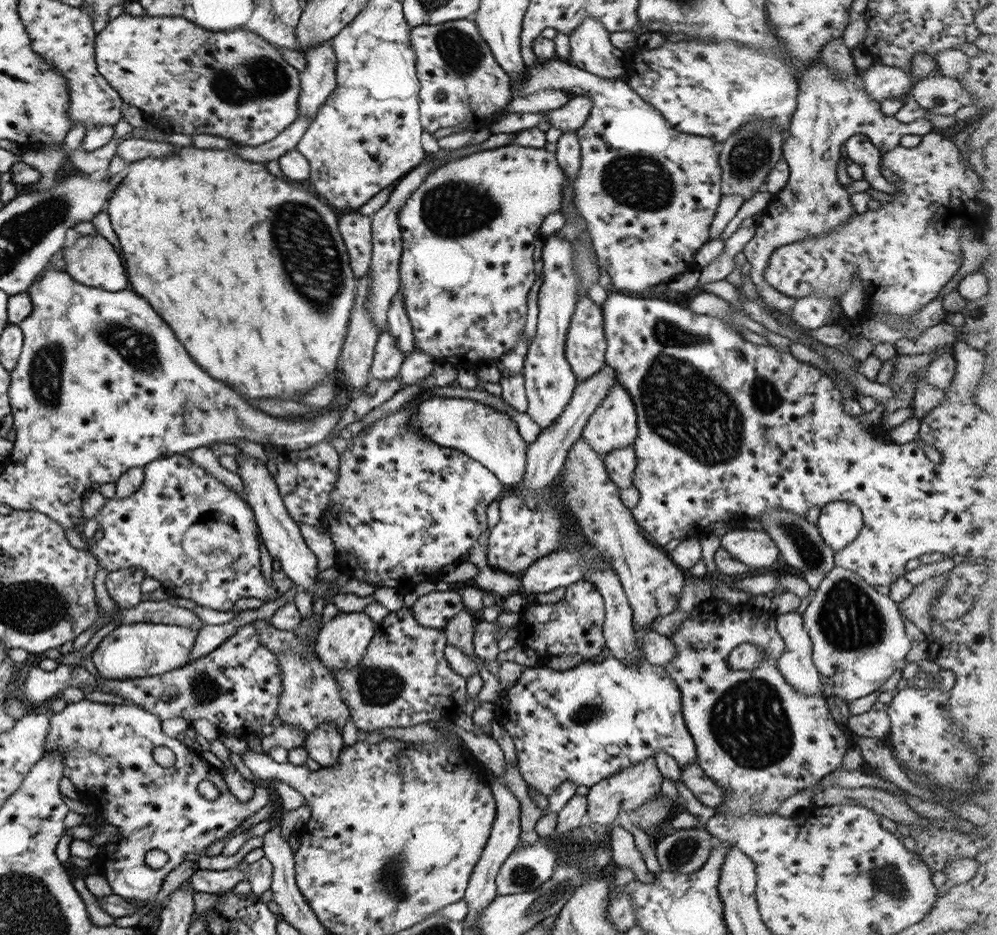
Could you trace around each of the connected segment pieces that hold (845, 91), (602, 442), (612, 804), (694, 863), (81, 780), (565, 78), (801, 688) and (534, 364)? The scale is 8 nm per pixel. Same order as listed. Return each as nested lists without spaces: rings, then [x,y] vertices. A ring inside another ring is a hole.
[[[821,60],[813,61],[796,78],[796,83],[798,88],[796,107],[786,128],[788,139],[782,143],[782,159],[787,163],[789,169],[788,179],[785,186],[778,193],[771,196],[767,207],[760,212],[756,230],[753,231],[753,236],[747,241],[741,253],[745,256],[745,262],[748,262],[751,266],[748,273],[749,282],[755,285],[758,296],[765,302],[767,308],[787,316],[791,322],[801,326],[801,328],[814,329],[826,325],[831,316],[832,308],[838,303],[837,298],[834,298],[834,296],[821,296],[816,294],[816,292],[809,292],[807,296],[789,297],[771,288],[763,280],[763,273],[765,273],[771,254],[781,246],[797,243],[797,241],[807,237],[816,237],[817,235],[824,235],[829,231],[834,231],[836,226],[846,223],[854,213],[849,204],[850,194],[838,182],[835,170],[840,157],[841,144],[847,138],[854,134],[865,135],[869,142],[881,153],[899,145],[901,136],[905,136],[905,134],[923,136],[931,132],[933,126],[924,118],[918,118],[909,124],[903,124],[897,122],[893,116],[885,116],[880,111],[879,103],[871,99],[869,95],[866,95],[865,89],[862,87],[862,78],[858,72],[843,78],[834,77]]]
[[[615,382],[609,394],[595,407],[595,410],[588,416],[585,426],[583,426],[580,437],[589,448],[599,455],[611,452],[612,450],[623,448],[634,442],[636,437],[636,414],[633,401],[629,394],[625,392],[618,382]]]
[[[653,757],[645,758],[637,764],[618,771],[603,780],[589,787],[585,796],[587,822],[602,825],[616,823],[619,812],[634,812],[638,806],[645,805],[647,801],[653,799],[653,795],[660,792],[659,784],[663,780],[662,774],[657,770]]]
[[[702,828],[677,829],[655,848],[661,871],[689,875],[701,869],[710,853],[712,836]]]
[[[85,698],[80,699],[78,702],[67,703],[61,712],[50,714],[49,729],[47,729],[47,736],[45,736],[43,747],[45,753],[55,751],[55,753],[59,753],[59,755],[63,757],[63,776],[69,778],[71,784],[80,794],[81,799],[86,800],[89,804],[93,805],[96,810],[98,810],[98,815],[101,820],[104,820],[106,824],[116,826],[119,832],[118,837],[112,839],[108,843],[106,842],[102,846],[99,846],[97,856],[95,856],[95,860],[93,860],[91,864],[97,867],[97,874],[102,875],[102,877],[108,882],[108,885],[113,893],[127,901],[137,902],[138,904],[147,904],[148,902],[153,902],[155,900],[155,896],[157,896],[157,892],[159,892],[159,888],[161,888],[161,884],[163,884],[165,876],[185,861],[186,854],[193,852],[193,854],[200,855],[201,852],[203,852],[207,846],[211,846],[215,840],[219,840],[222,836],[229,834],[229,832],[231,832],[236,826],[239,826],[243,820],[249,818],[252,814],[255,814],[255,812],[257,812],[260,808],[263,808],[263,806],[271,803],[271,795],[269,794],[269,790],[261,788],[261,786],[255,786],[253,797],[251,797],[249,801],[241,803],[239,800],[236,800],[235,796],[231,795],[229,790],[226,788],[221,773],[207,764],[207,762],[199,756],[198,751],[191,752],[189,747],[181,744],[181,742],[178,742],[176,738],[169,738],[169,736],[165,736],[165,734],[161,732],[160,720],[157,717],[154,717],[150,712],[147,712],[141,707],[133,704],[108,704],[89,701]],[[157,746],[167,747],[174,754],[175,762],[173,766],[169,766],[169,768],[161,768],[159,764],[155,764],[152,758],[152,750]],[[201,780],[209,780],[209,782],[212,782],[213,785],[215,785],[219,791],[219,796],[217,796],[215,800],[204,800],[199,795],[199,792],[197,792],[197,785],[201,782]],[[153,848],[162,850],[168,857],[166,864],[162,868],[159,868],[159,870],[152,870],[151,868],[148,868],[144,862],[145,852],[149,852],[149,850],[153,850]]]
[[[551,59],[544,64],[537,63],[531,67],[525,67],[524,75],[519,82],[510,80],[510,92],[512,96],[513,88],[514,90],[518,90],[518,94],[521,97],[527,96],[527,94],[533,94],[533,92],[537,92],[537,90],[550,88],[551,90],[560,90],[567,95],[586,96],[590,100],[592,105],[586,121],[576,130],[580,146],[580,167],[578,168],[575,180],[572,182],[572,202],[586,225],[586,232],[590,236],[592,250],[596,254],[598,266],[605,270],[605,274],[609,276],[611,285],[615,290],[639,292],[649,289],[649,287],[655,287],[655,285],[671,283],[671,281],[673,281],[677,275],[681,275],[681,273],[700,270],[693,258],[697,250],[709,239],[709,227],[722,195],[720,193],[720,168],[717,164],[718,154],[713,150],[714,140],[675,130],[663,116],[661,116],[658,110],[655,110],[655,108],[647,104],[634,90],[631,90],[625,80],[619,80],[618,78],[602,79],[600,76],[595,76],[590,72],[578,69],[565,60]]]
[[[796,611],[777,615],[775,628],[784,642],[776,667],[785,682],[802,695],[821,695],[820,674],[812,661],[812,642],[802,625],[802,615]]]
[[[555,234],[543,238],[541,260],[543,282],[537,294],[537,323],[535,335],[528,342],[521,377],[527,399],[527,416],[540,428],[547,428],[562,408],[569,402],[577,384],[569,363],[564,357],[564,340],[574,312],[577,291],[577,276],[573,270],[573,248],[566,240]]]

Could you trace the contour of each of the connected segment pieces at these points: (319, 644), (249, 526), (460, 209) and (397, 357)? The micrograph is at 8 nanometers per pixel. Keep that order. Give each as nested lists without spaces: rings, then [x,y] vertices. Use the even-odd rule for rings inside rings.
[[[338,611],[327,622],[320,624],[314,640],[314,653],[320,663],[331,672],[352,669],[360,663],[372,634],[376,631],[374,622],[362,611],[344,613]]]
[[[187,453],[169,455],[152,460],[142,466],[142,481],[138,490],[134,490],[125,498],[119,496],[107,498],[105,505],[93,515],[93,519],[98,525],[96,536],[91,539],[82,537],[82,539],[86,543],[86,550],[98,562],[99,569],[108,570],[110,573],[129,567],[142,568],[145,576],[151,576],[157,580],[167,594],[189,598],[197,606],[225,612],[231,611],[233,603],[239,598],[255,598],[260,604],[279,598],[275,585],[265,580],[260,571],[260,548],[253,515],[251,507],[235,491],[230,490],[197,464],[194,464]],[[215,512],[223,512],[225,518],[231,518],[231,524],[233,524],[237,538],[239,538],[237,544],[241,548],[241,554],[237,556],[235,562],[231,562],[229,566],[219,570],[221,578],[215,578],[215,582],[209,586],[209,582],[205,582],[205,580],[211,574],[209,572],[205,574],[199,566],[193,566],[195,562],[191,558],[185,558],[179,540],[183,536],[183,530],[187,530],[188,526],[197,524],[197,522],[207,522],[211,518],[211,514],[215,514]]]
[[[502,145],[494,149],[464,155],[456,160],[449,160],[447,163],[439,165],[421,181],[421,184],[413,192],[410,192],[397,217],[401,229],[398,290],[402,296],[403,312],[405,312],[412,328],[415,347],[428,354],[434,362],[445,363],[454,367],[463,365],[473,370],[476,370],[476,367],[482,362],[489,360],[496,362],[501,355],[511,350],[526,322],[525,297],[535,280],[532,264],[533,238],[538,233],[543,218],[560,210],[562,186],[564,186],[565,181],[566,176],[559,168],[554,153],[545,151],[543,147],[529,148],[517,145]]]
[[[388,328],[387,331],[381,331],[374,346],[369,378],[381,380],[381,382],[393,380],[398,377],[402,359],[401,351],[398,351],[393,335],[388,331]]]

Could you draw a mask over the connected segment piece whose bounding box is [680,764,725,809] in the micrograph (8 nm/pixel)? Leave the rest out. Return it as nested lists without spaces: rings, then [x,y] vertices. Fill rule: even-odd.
[[[687,764],[680,771],[680,780],[701,805],[715,809],[725,800],[723,791],[710,778],[705,776],[705,773],[699,769],[697,764]]]

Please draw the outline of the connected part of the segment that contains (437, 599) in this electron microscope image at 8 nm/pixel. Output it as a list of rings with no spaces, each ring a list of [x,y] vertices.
[[[449,589],[419,596],[412,604],[413,618],[421,626],[441,630],[450,618],[463,610],[460,594]]]

